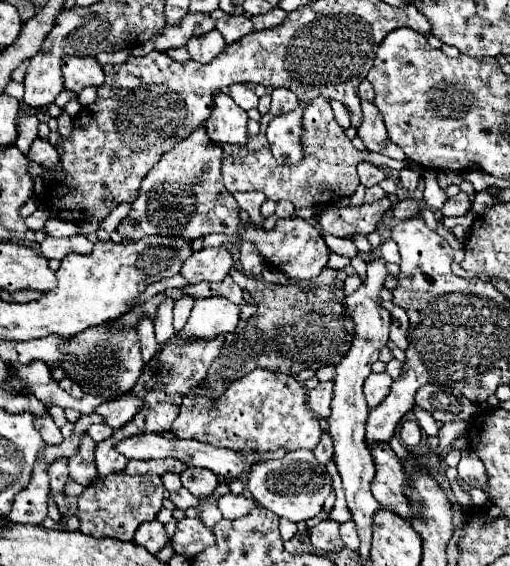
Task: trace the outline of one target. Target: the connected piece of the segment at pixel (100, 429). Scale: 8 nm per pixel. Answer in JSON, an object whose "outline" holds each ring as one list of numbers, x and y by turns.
{"outline":[[92,424,86,434,88,434,94,442,102,442,102,440,106,440,106,438,112,436,112,428,106,426,106,424]]}

